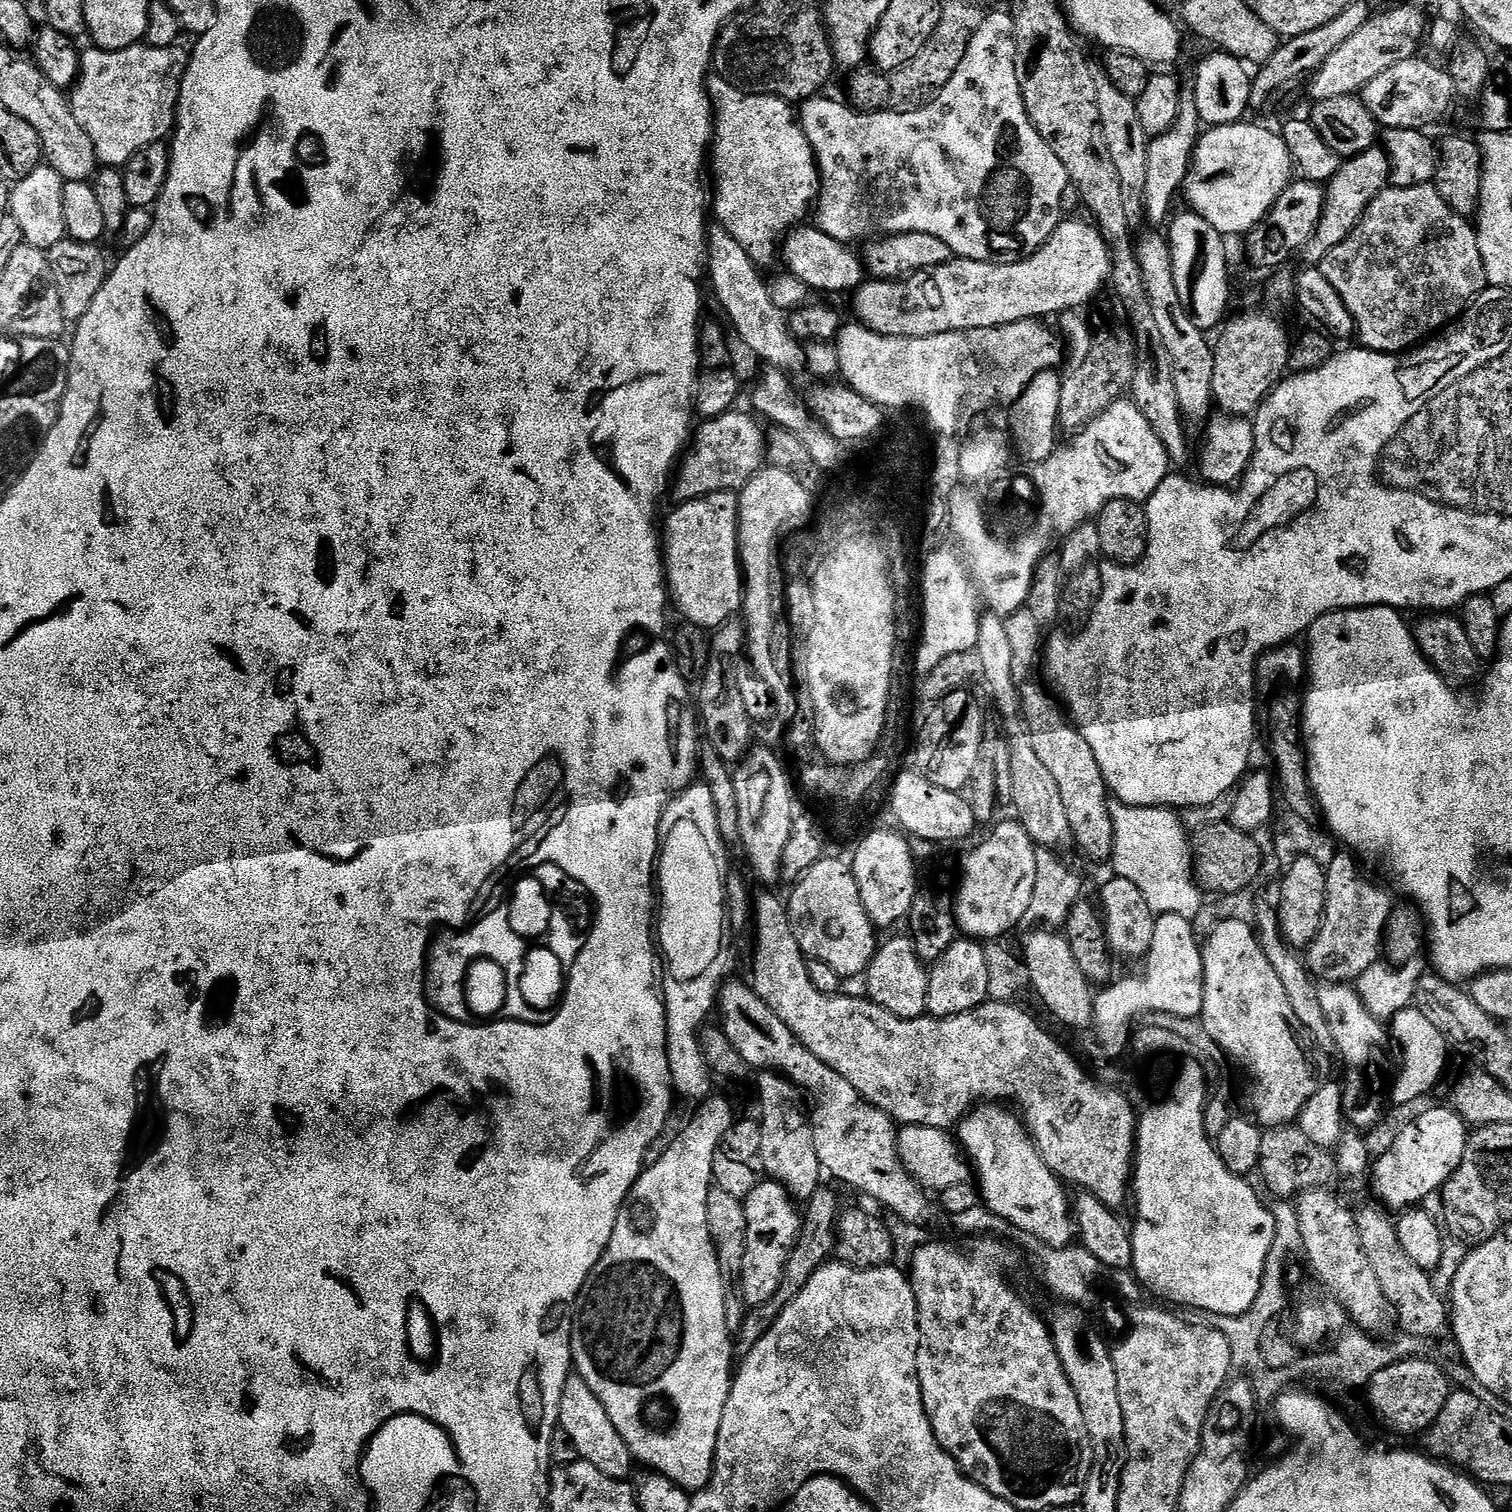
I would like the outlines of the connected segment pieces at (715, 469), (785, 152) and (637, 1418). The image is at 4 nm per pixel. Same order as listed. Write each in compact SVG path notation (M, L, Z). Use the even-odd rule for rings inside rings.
M733 410L727 412L726 414L722 414L718 418L714 418L713 420L704 420L703 423L695 429L694 435L690 440L690 447L687 449L686 455L679 461L678 471L674 476L674 492L676 488L676 496L677 501L687 502L690 500L703 500L704 497L709 496L710 494L714 494L715 492L736 492L737 490L744 487L747 484L749 478L751 476L756 475L757 472L760 471L761 468L765 467L766 464L766 432L762 427L760 429L761 421L757 419L755 415L749 414L747 411L740 412L741 410Z
M717 79L715 83L716 88L714 84L714 95L712 96L714 127L710 145L710 172L712 168L712 176L716 179L716 192L714 188L714 220L719 227L724 228L730 234L730 238L734 238L734 242L738 242L738 246L742 246L742 250L746 250L746 254L750 254L750 258L755 262L757 268L767 270L772 264L772 259L775 256L777 259L778 249L781 247L784 237L793 228L803 225L807 221L804 220L807 216L809 219L810 213L813 211L820 195L820 167L816 164L816 155L810 146L810 138L806 138L806 130L802 130L800 125L797 109L789 101L777 96L763 96L753 92L742 92L740 89L735 88L733 84L729 84L727 80Z
M713 1094L703 1101L695 1109L690 1126L682 1130L682 1138L654 1162L654 1166L645 1168L636 1185L632 1187L628 1197L624 1199L624 1207L621 1208L616 1225L612 1231L612 1237L608 1239L608 1245L600 1260L594 1266L594 1270L588 1275L588 1281L580 1288L580 1294L576 1297L574 1319L572 1321L572 1363L575 1371L586 1380L586 1385L601 1400L606 1408L610 1421L614 1422L618 1433L625 1439L626 1446L632 1451L633 1457L645 1464L645 1469L658 1472L661 1476L670 1478L679 1488L695 1494L701 1488L712 1481L712 1469L716 1462L716 1443L718 1442L718 1430L722 1426L722 1414L726 1410L728 1395L732 1392L734 1379L734 1364L732 1368L732 1348L734 1352L734 1340L728 1330L726 1322L726 1302L724 1301L724 1289L726 1287L718 1258L716 1247L712 1241L712 1235L708 1229L706 1218L706 1198L708 1191L714 1186L712 1167L714 1166L714 1154L722 1142L725 1134L731 1130L734 1123L732 1116L732 1104L724 1096Z

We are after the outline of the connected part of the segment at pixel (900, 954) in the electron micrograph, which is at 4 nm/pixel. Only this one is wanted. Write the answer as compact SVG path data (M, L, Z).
M911 935L892 936L881 943L876 950L876 957L866 973L868 980L867 999L873 1000L882 1010L890 1010L898 1018L913 1020L928 1011L927 996L929 969L925 961L918 958L916 944Z

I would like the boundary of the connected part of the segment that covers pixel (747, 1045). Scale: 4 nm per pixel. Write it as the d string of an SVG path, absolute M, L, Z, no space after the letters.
M729 979L719 990L719 1023L726 1038L738 1049L738 1054L746 1058L749 1069L775 1070L779 1075L797 1084L800 1091L810 1101L810 1123L814 1130L814 1150L818 1150L820 1167L836 1180L865 1192L872 1200L885 1204L899 1219L906 1223L927 1225L932 1216L929 1193L920 1187L900 1161L900 1151L896 1145L897 1125L882 1110L878 1110L838 1070L830 1070L822 1058L810 1054L806 1046L758 998L751 983Z

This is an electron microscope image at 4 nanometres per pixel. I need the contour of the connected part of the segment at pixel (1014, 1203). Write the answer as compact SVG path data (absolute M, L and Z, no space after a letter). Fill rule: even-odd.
M977 1106L958 1125L958 1143L978 1181L982 1204L1013 1227L1050 1247L1071 1245L1078 1233L1074 1204L1070 1196L1068 1200L1065 1181L1050 1170L1024 1127L1023 1119L1000 1108L1003 1107Z

